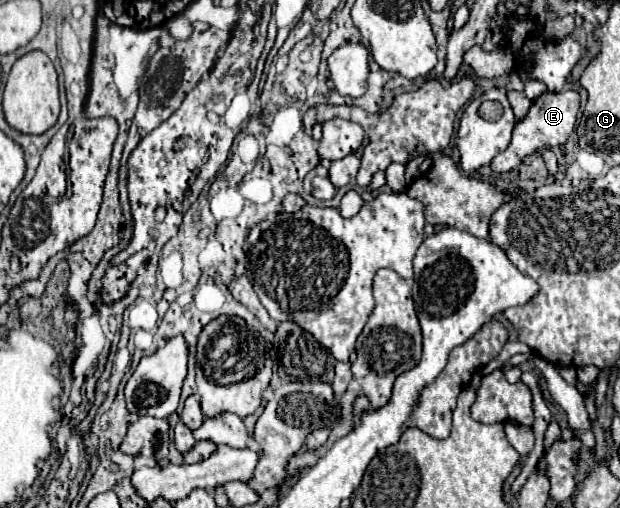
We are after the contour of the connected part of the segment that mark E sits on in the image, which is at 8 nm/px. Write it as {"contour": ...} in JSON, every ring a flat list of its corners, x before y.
{"contour":[[566,90,566,92,546,92,542,94,534,106,530,108,530,112,526,114,526,118,522,122,518,122,514,126,514,134,512,134,512,142,510,146,500,152,494,160,492,160,492,170,494,172,508,172,512,168,516,168,524,156,540,150,540,148,556,148,556,146,562,146,568,136,572,134,574,130,574,124,576,124,576,114,578,114,578,108,580,108,580,98,576,92,572,90]]}

